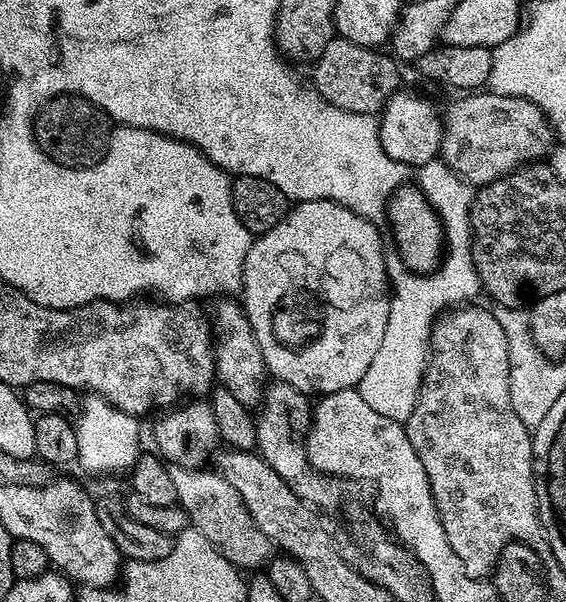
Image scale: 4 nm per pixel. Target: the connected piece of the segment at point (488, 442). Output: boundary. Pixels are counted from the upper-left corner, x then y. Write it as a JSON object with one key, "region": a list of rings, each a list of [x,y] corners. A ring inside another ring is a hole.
{"region":[[[459,306],[439,316],[434,325],[434,334],[430,337],[430,358],[426,365],[426,374],[422,378],[420,394],[416,398],[416,406],[412,414],[404,421],[408,434],[408,442],[416,450],[420,462],[424,462],[424,470],[428,474],[428,482],[432,490],[432,498],[436,502],[436,510],[440,522],[444,526],[444,534],[448,534],[448,546],[456,550],[456,558],[464,562],[464,570],[477,580],[487,579],[493,573],[496,562],[504,550],[504,546],[512,543],[527,544],[539,554],[550,551],[550,544],[546,540],[546,532],[542,528],[542,519],[538,516],[538,499],[534,485],[534,442],[531,429],[516,418],[516,410],[512,410],[512,394],[510,393],[510,363],[508,362],[508,338],[504,334],[504,326],[500,326],[497,315],[486,308],[470,308],[474,306]]]}

